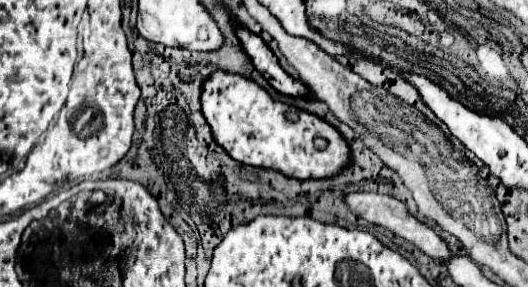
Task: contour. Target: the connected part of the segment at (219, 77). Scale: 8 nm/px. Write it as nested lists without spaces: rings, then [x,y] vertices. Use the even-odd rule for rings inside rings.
[[[225,70],[213,72],[203,82],[201,106],[215,142],[241,164],[277,170],[299,180],[329,178],[349,164],[349,146],[329,122],[273,100],[267,90],[251,78]],[[317,138],[325,142],[323,148],[315,146]]]

